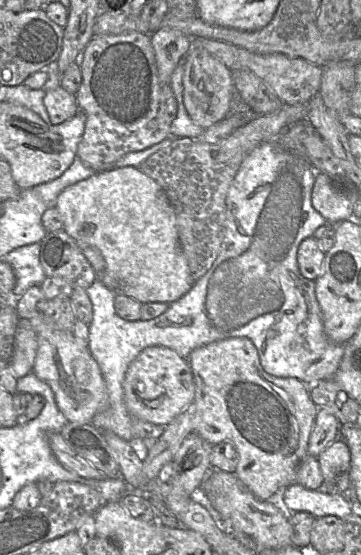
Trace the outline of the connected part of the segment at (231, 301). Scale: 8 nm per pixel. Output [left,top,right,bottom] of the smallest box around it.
[86,139,344,442]

